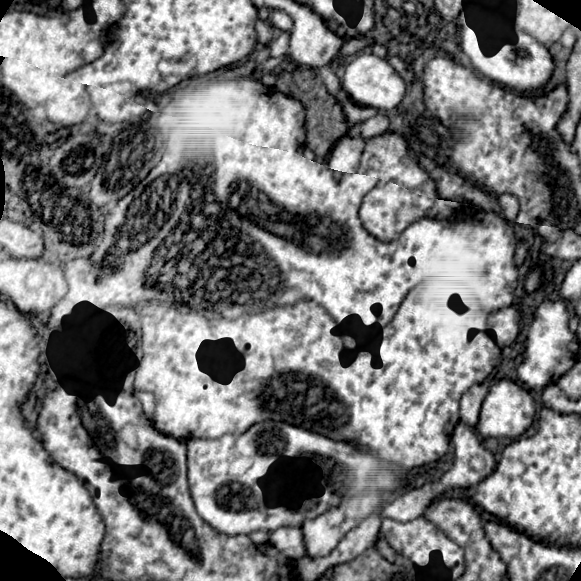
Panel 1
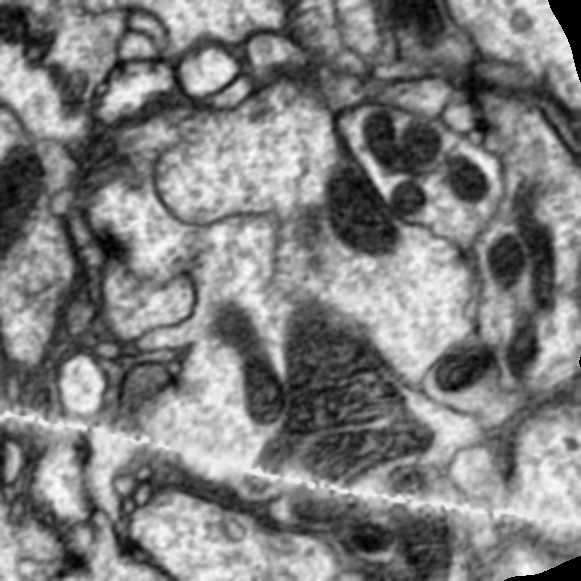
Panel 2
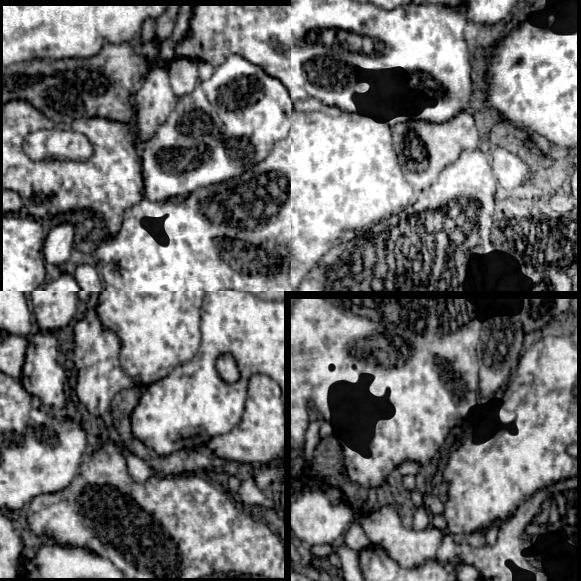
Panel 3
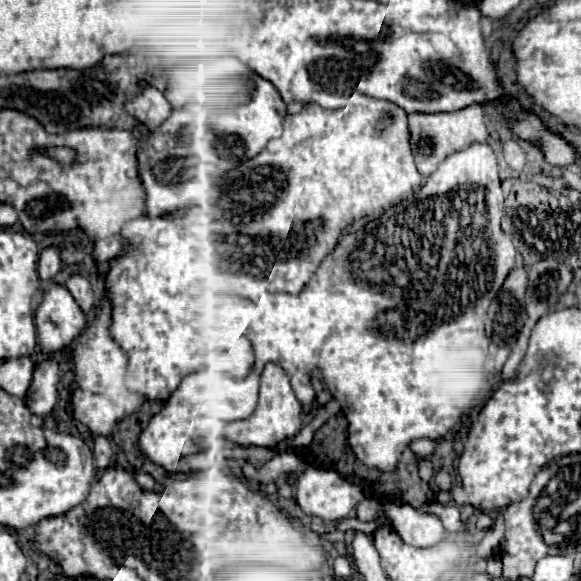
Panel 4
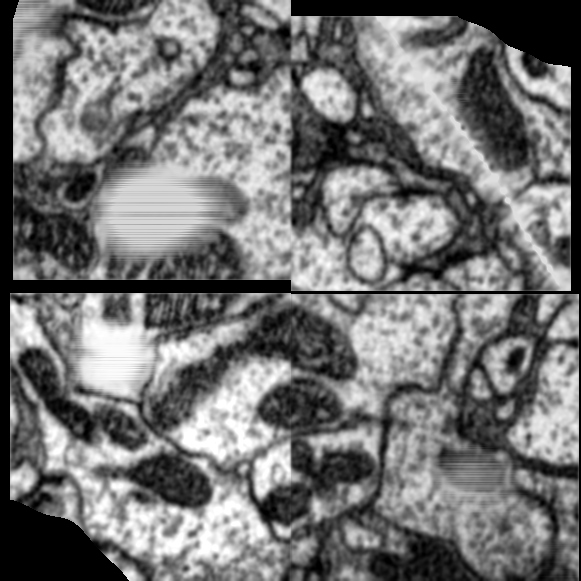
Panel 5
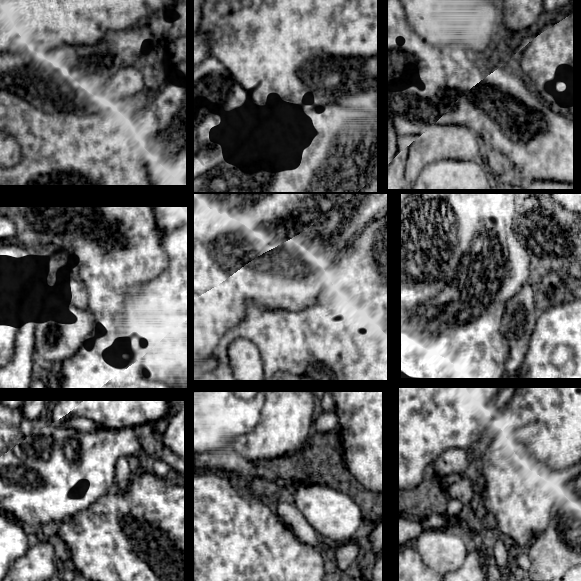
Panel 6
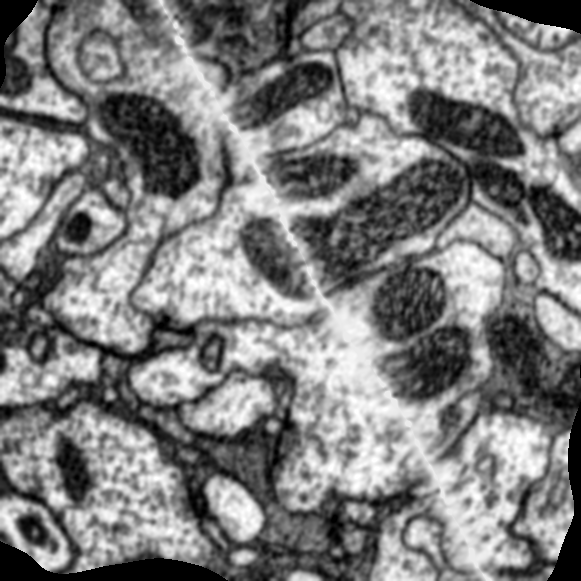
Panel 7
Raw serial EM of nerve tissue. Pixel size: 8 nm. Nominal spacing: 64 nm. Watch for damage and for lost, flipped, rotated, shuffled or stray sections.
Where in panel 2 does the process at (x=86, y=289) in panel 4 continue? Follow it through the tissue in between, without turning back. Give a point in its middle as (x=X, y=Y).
(x=238, y=91)

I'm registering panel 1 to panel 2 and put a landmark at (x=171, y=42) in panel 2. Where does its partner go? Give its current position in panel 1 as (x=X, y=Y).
(x=551, y=406)

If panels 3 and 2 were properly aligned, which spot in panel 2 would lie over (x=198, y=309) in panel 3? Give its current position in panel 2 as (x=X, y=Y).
(x=238, y=215)

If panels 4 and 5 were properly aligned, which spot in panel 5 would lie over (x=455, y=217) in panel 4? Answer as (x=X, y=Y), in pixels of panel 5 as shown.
(x=135, y=298)

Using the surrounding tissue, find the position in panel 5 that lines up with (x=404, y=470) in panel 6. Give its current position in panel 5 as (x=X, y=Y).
(x=284, y=84)

